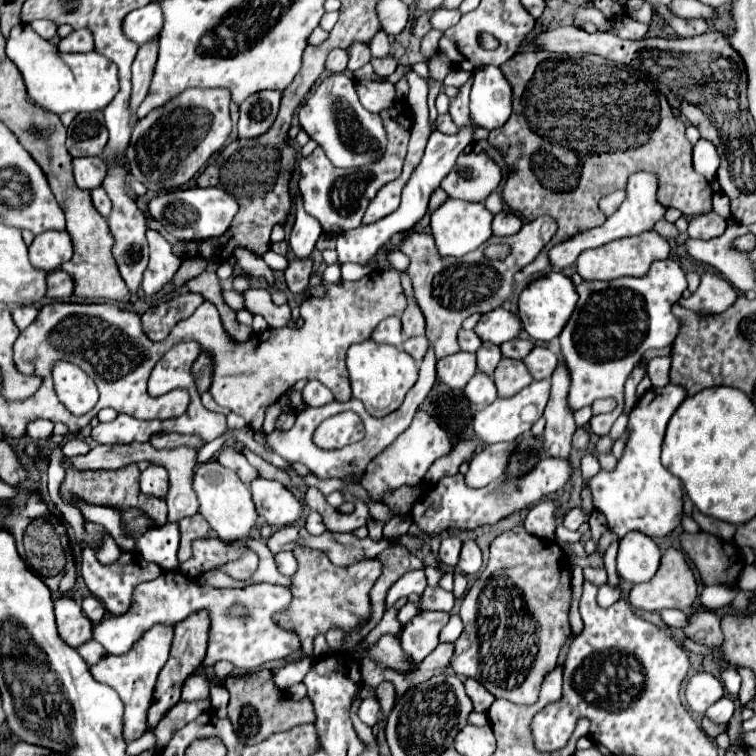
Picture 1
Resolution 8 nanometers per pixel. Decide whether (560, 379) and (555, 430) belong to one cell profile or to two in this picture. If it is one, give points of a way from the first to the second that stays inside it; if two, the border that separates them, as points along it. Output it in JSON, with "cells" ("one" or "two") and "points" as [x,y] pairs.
{"cells":"one","points":[[558,405]]}

